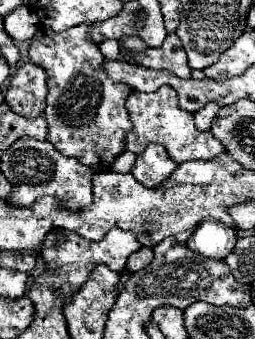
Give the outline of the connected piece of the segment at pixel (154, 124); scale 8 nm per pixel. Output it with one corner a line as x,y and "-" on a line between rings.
161,86
153,94
143,94
143,92
131,94
127,98
127,112
129,112
131,124
133,124
133,128
127,136
127,144
129,144
127,150
133,154
141,154
145,150
145,146
151,142
165,146
169,156
177,164
187,162
187,160
209,160
209,158
215,158
221,152
225,152
223,144
217,142
217,138
213,138
211,132
199,132
195,128
193,114
189,114
177,106
177,94
169,86

